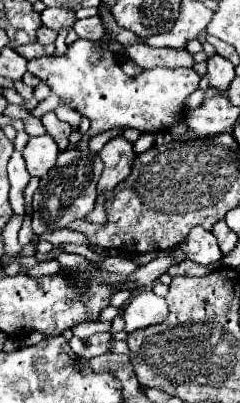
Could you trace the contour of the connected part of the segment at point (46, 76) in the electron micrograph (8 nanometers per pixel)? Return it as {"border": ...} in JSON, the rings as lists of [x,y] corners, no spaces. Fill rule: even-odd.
{"border":[[[77,39],[63,57],[31,59],[27,71],[45,81],[67,105],[89,117],[91,127],[77,143],[77,149],[87,149],[91,137],[109,129],[131,127],[139,133],[159,133],[177,127],[185,119],[185,99],[199,87],[201,79],[191,67],[155,67],[145,69],[139,77],[129,77],[123,73],[115,53],[87,39]],[[91,53],[101,53],[97,65],[91,63]]]}

